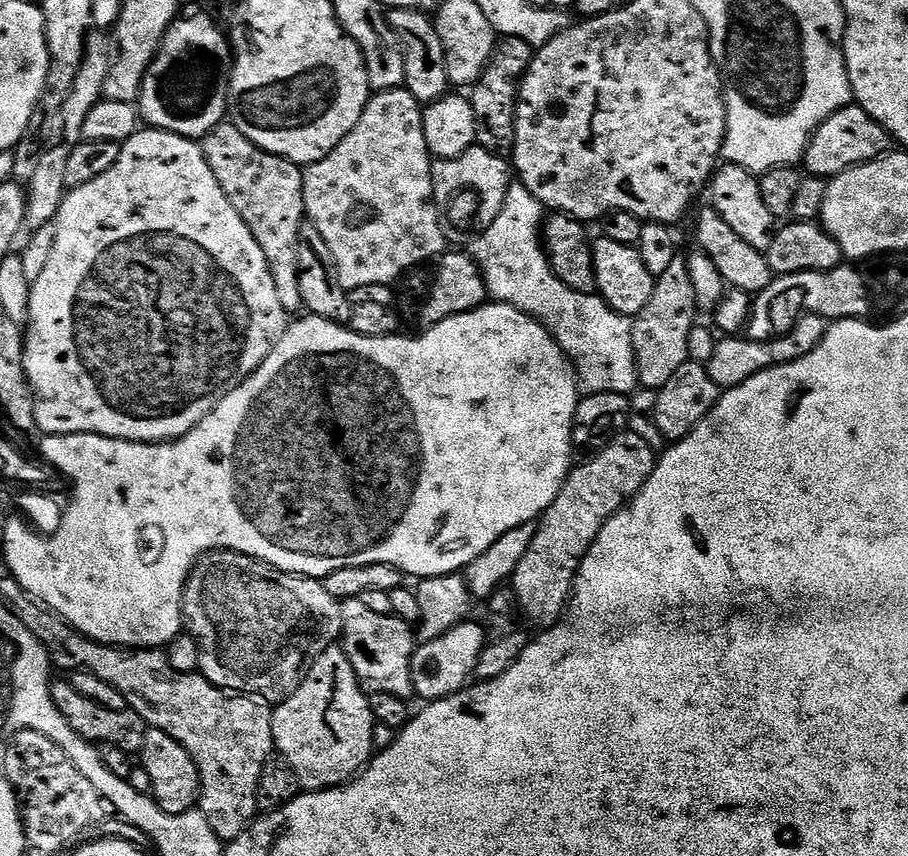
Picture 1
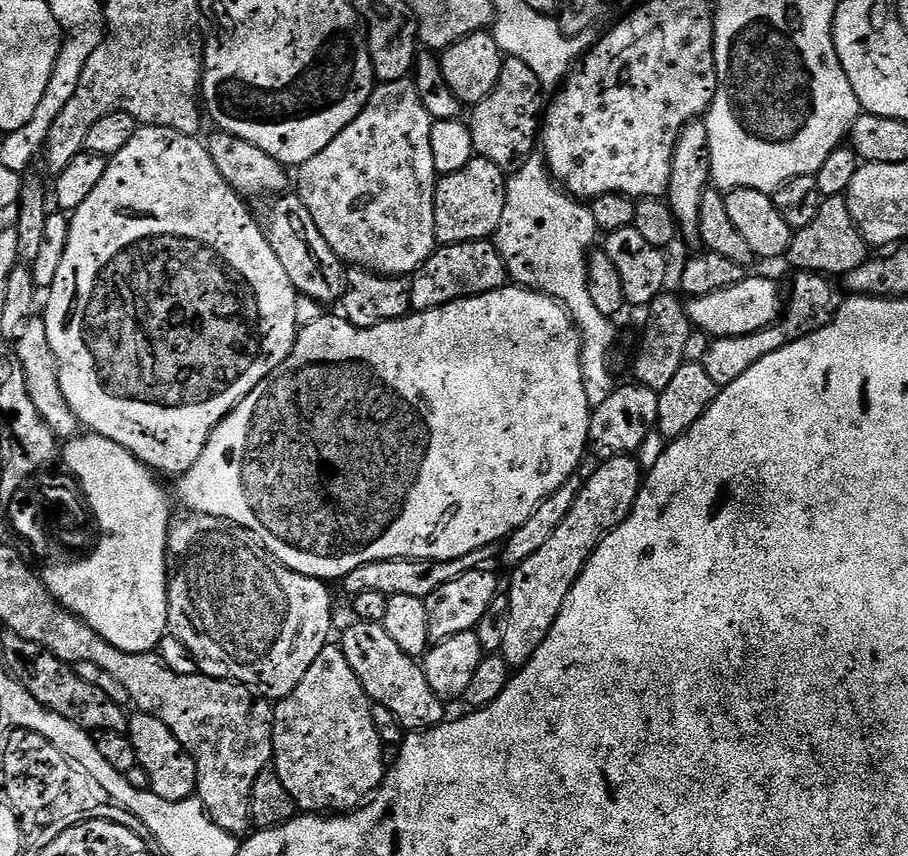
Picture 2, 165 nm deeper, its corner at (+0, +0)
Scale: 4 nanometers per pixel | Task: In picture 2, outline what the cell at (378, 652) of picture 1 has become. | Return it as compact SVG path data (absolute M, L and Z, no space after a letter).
M353 623L345 630L344 637L338 640L338 647L346 654L350 670L354 670L358 682L362 682L373 705L380 707L381 704L390 715L397 716L408 730L436 728L445 723L445 701L430 690L423 667L395 644L394 638L386 634L383 623Z

